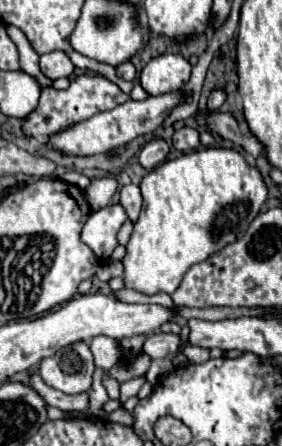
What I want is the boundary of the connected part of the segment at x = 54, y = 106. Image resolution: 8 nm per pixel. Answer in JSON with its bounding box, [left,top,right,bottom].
[22,76,130,142]

